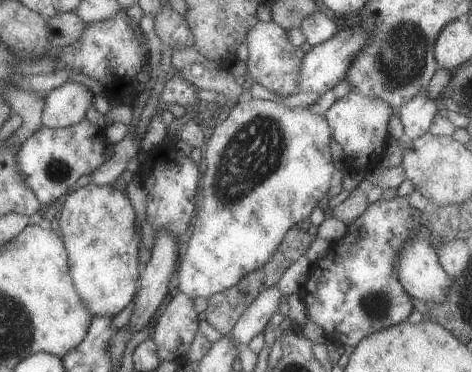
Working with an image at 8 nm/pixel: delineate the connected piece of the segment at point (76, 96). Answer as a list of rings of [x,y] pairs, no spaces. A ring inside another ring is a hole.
[[[69,81],[47,93],[42,125],[68,128],[86,121],[88,109],[94,106],[96,94],[82,83]]]

